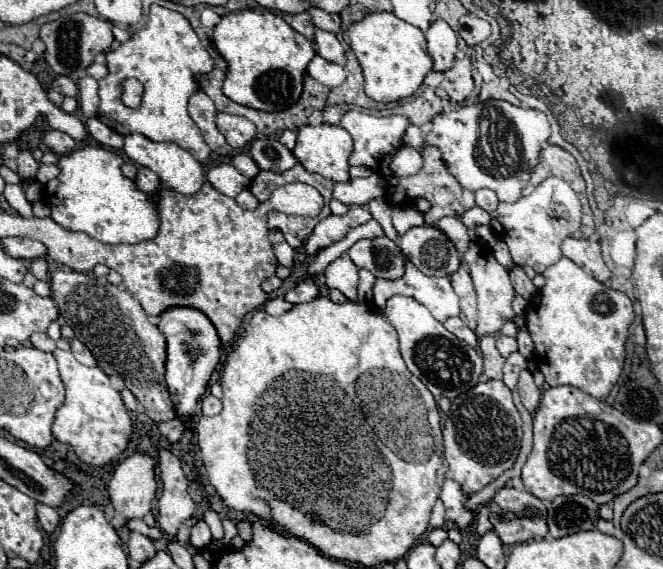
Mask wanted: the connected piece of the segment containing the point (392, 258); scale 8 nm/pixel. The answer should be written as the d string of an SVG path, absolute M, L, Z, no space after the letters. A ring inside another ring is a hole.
M387 237L357 241L349 249L349 257L357 267L371 271L379 279L399 279L405 273L405 255Z

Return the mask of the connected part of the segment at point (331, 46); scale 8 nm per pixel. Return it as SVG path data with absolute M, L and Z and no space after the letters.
M315 29L315 49L317 53L337 65L345 65L347 57L345 57L345 49L339 43L339 39L335 37L335 33L323 31L323 29Z

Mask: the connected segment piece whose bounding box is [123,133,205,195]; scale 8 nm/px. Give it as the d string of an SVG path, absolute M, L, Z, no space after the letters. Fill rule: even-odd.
M135 133L135 135L127 135L127 137L125 137L125 147L123 147L123 151L125 151L125 155L127 155L133 163L143 165L143 167L149 167L153 173L157 173L159 179L161 179L169 189L173 189L173 191L177 191L177 193L195 195L195 193L201 189L201 185L205 183L205 169L201 169L201 163L195 161L193 155L191 155L187 149L183 149L183 147L179 147L179 145L175 145L175 143L155 143L155 141L151 141L151 139Z

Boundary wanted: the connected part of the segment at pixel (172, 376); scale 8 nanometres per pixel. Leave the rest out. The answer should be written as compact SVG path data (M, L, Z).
M171 307L159 315L159 331L167 339L167 361L165 361L165 383L177 419L185 421L199 409L199 401L207 389L211 373L221 357L221 341L215 325L199 309Z

